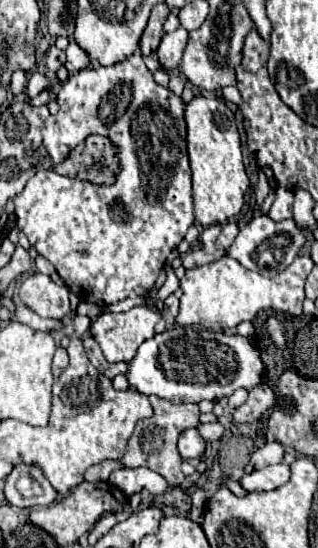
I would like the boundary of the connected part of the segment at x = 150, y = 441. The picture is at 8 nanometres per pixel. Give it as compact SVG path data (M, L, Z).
M150 396L150 404L154 406L154 416L150 420L140 420L136 424L136 430L128 440L126 452L124 452L120 462L126 468L146 466L146 468L158 472L162 478L166 478L170 488L178 488L184 482L184 474L180 470L182 456L178 454L176 440L186 428L192 428L192 426L200 424L200 420L198 420L200 418L198 404L174 404L174 402L162 400L158 396Z

